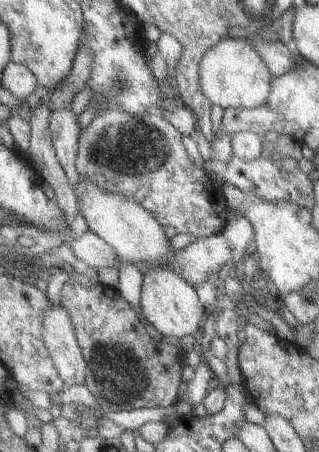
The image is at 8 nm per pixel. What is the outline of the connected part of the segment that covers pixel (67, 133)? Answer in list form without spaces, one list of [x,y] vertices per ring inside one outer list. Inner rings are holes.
[[[61,107],[50,111],[48,122],[48,131],[50,132],[56,161],[60,164],[70,187],[73,187],[73,183],[79,177],[74,165],[77,135],[80,130],[76,117],[77,115],[70,110],[70,107]]]

